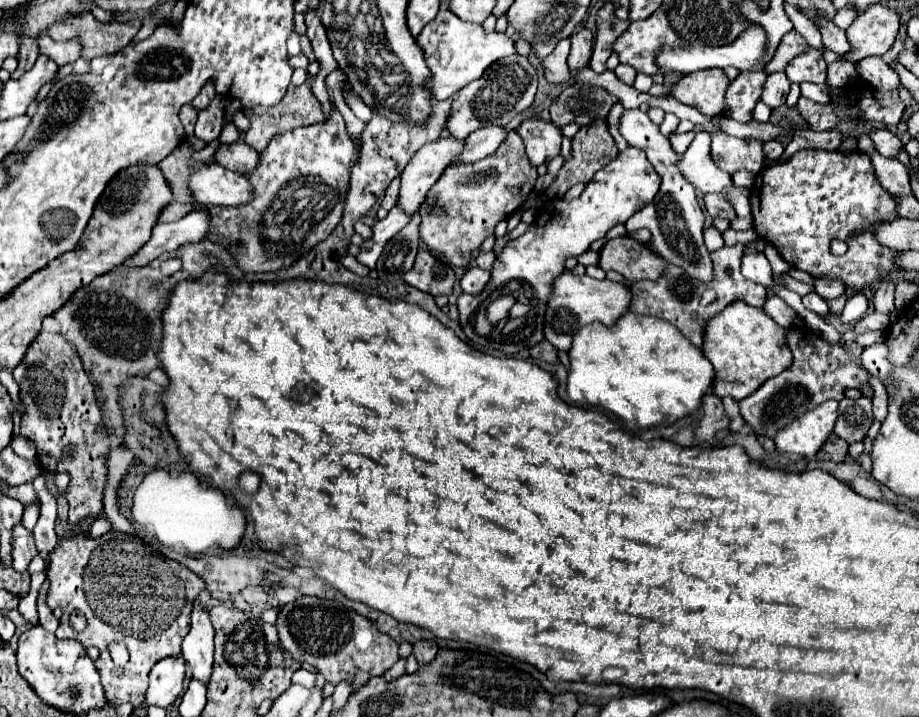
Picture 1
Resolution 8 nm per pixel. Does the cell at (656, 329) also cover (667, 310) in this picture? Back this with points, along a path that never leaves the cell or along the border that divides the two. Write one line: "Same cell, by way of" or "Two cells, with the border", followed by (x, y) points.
Two cells, with the border (628, 310), (639, 315), (658, 317), (667, 323), (671, 323), (695, 347), (701, 348)

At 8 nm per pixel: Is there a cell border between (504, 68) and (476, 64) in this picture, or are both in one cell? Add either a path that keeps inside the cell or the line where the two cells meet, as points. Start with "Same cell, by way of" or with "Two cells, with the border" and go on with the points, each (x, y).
Two cells, with the border (452, 98), (463, 87), (472, 83), (475, 79), (480, 79), (481, 75), (484, 75), (485, 69), (494, 62), (505, 58), (507, 55), (516, 53)

